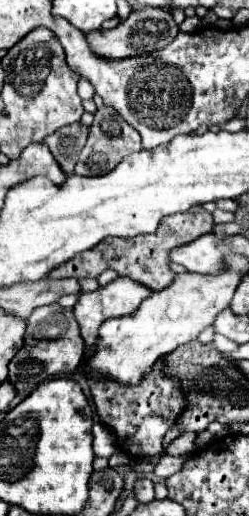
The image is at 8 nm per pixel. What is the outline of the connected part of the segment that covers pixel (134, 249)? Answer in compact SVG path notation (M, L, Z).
M193 207L193 211L165 217L153 235L137 235L133 239L105 239L105 243L99 243L97 247L93 247L93 251L85 251L85 255L77 255L77 259L69 259L69 263L61 263L61 267L55 267L53 271L49 271L47 277L49 279L65 279L65 277L83 279L83 277L97 277L105 269L113 269L119 273L119 277L129 277L137 283L149 285L149 289L153 291L161 291L175 277L175 273L167 267L169 251L175 247L187 245L201 235L211 233L213 225L215 223L213 223L211 213L207 213L203 207Z

